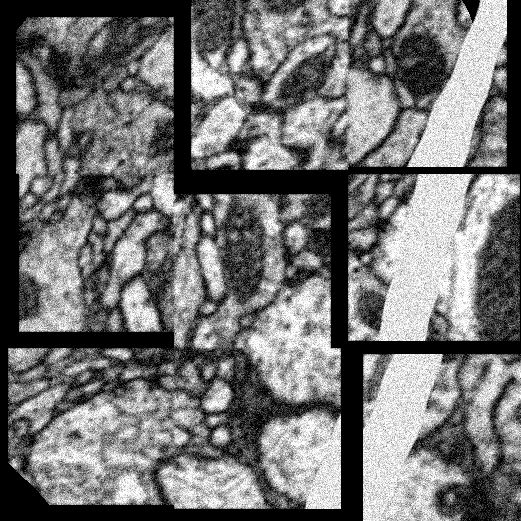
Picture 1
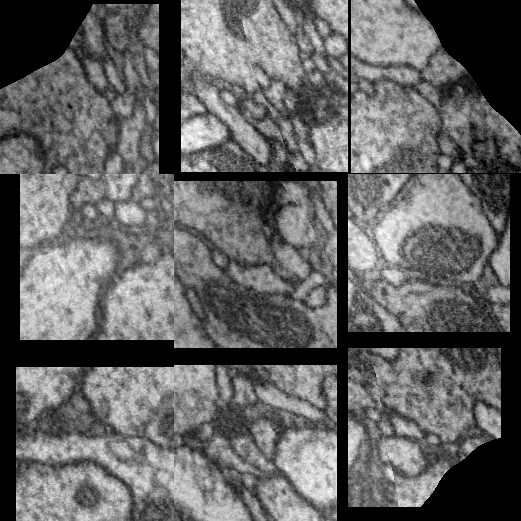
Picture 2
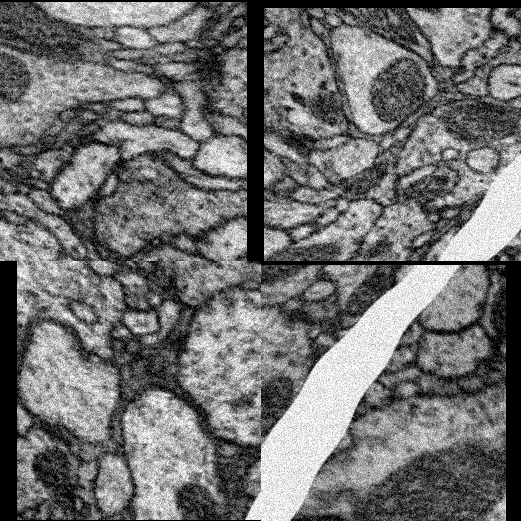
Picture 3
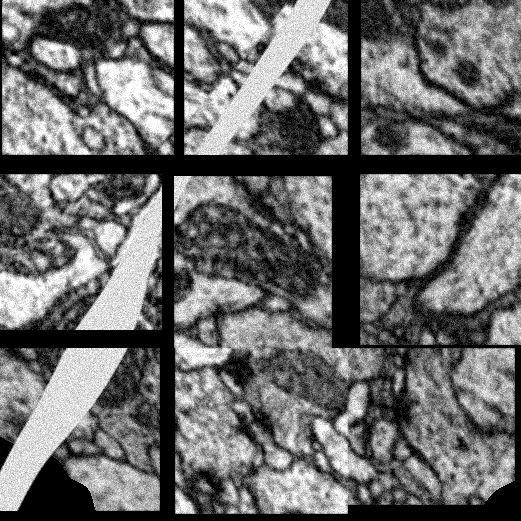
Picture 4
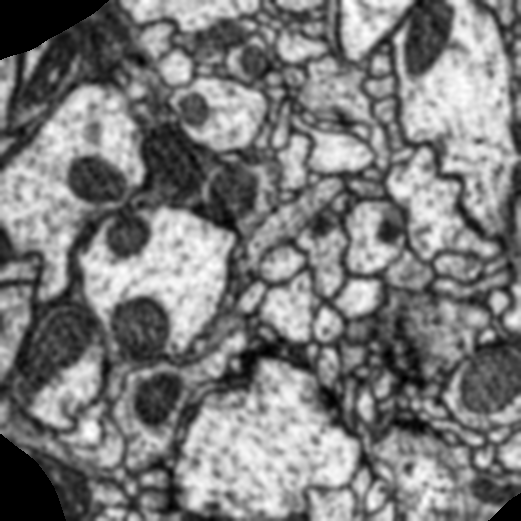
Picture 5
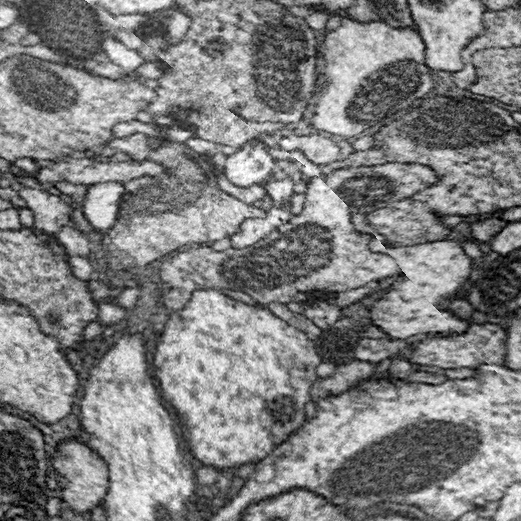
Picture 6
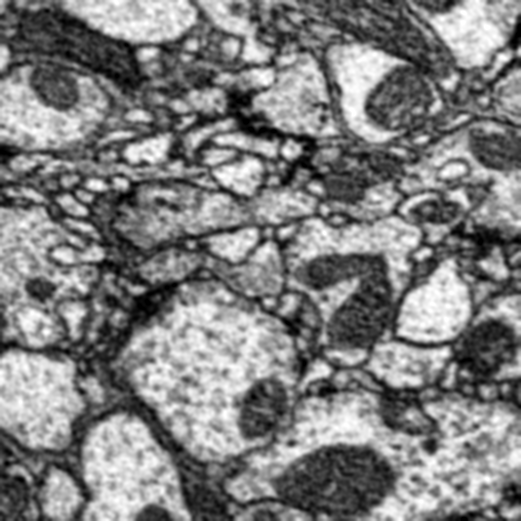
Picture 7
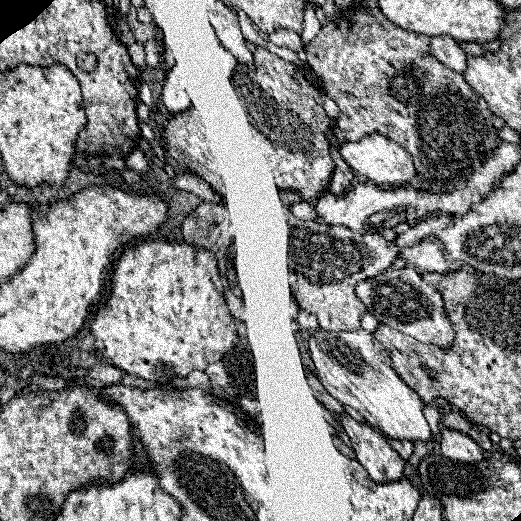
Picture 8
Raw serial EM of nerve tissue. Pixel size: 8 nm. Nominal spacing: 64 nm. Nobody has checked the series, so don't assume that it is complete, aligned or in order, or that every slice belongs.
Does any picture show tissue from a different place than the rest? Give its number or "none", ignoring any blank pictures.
5

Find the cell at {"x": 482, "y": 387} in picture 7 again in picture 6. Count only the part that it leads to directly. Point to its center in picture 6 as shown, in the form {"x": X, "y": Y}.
{"x": 461, "y": 306}

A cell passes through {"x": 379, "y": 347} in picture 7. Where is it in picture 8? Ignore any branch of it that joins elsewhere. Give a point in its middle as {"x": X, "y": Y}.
{"x": 376, "y": 456}

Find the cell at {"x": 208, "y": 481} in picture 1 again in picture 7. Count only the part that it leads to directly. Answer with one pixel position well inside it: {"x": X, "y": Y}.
{"x": 33, "y": 394}

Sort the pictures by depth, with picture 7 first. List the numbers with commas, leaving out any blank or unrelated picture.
7, 3, 1, 2, 6, 4, 8

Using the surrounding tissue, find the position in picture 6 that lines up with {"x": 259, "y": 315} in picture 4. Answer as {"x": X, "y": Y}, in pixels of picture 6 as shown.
{"x": 228, "y": 227}

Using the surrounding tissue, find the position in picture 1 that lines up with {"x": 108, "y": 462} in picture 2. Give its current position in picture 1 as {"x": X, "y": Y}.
{"x": 487, "y": 399}

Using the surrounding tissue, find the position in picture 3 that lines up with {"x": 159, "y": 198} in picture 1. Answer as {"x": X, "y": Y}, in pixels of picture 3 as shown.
{"x": 211, "y": 147}

